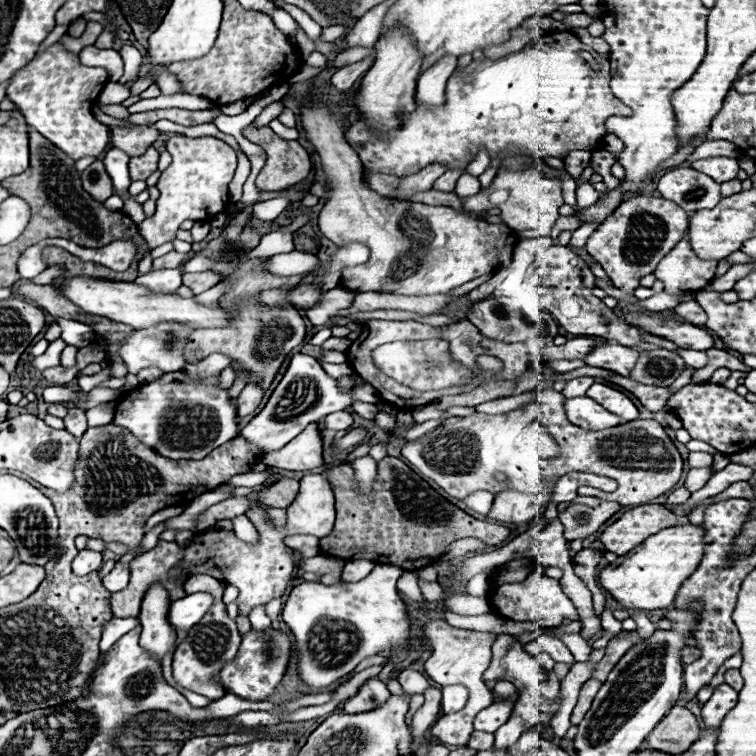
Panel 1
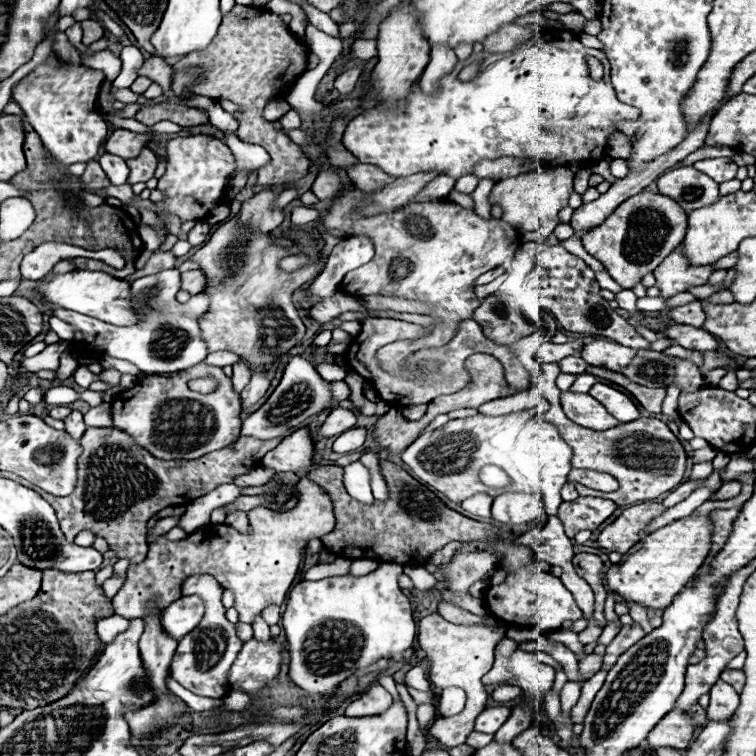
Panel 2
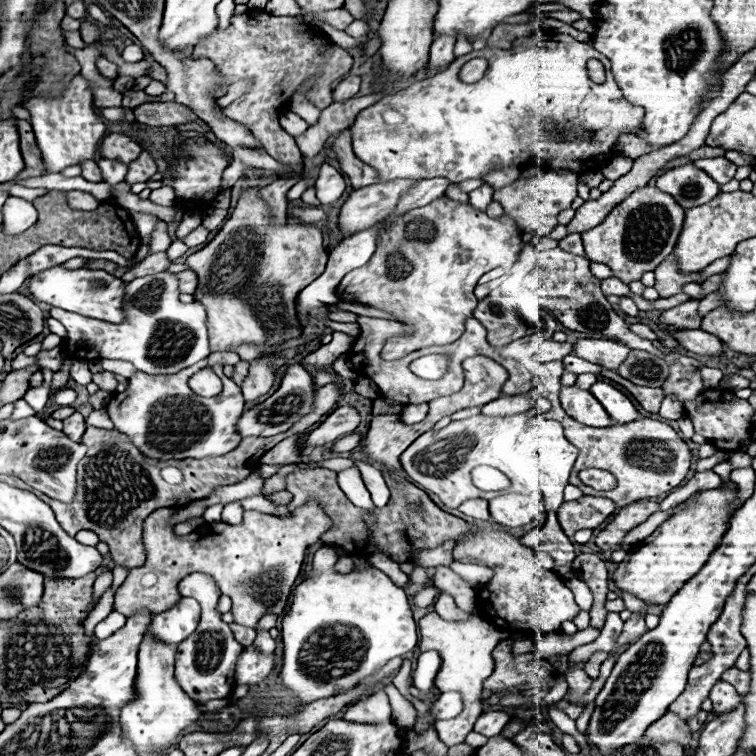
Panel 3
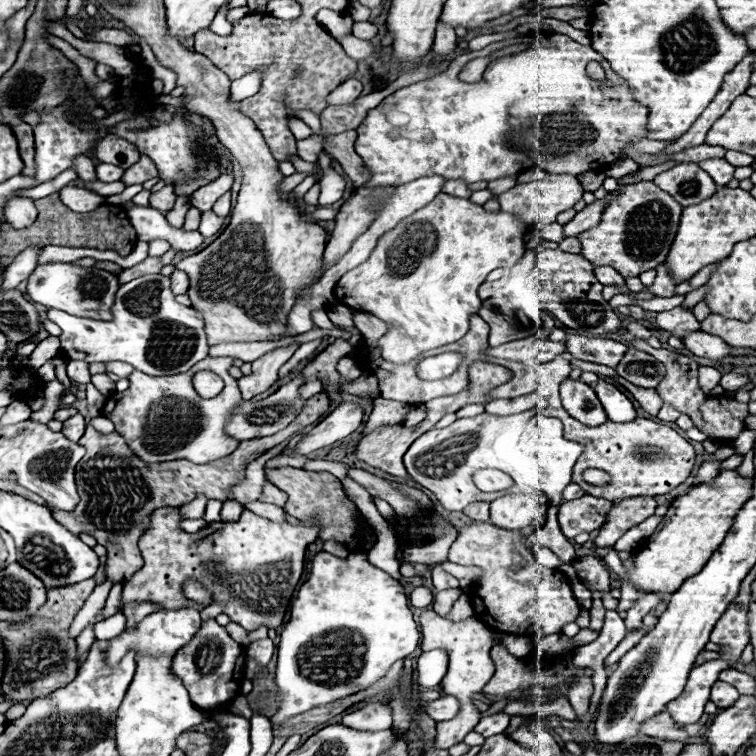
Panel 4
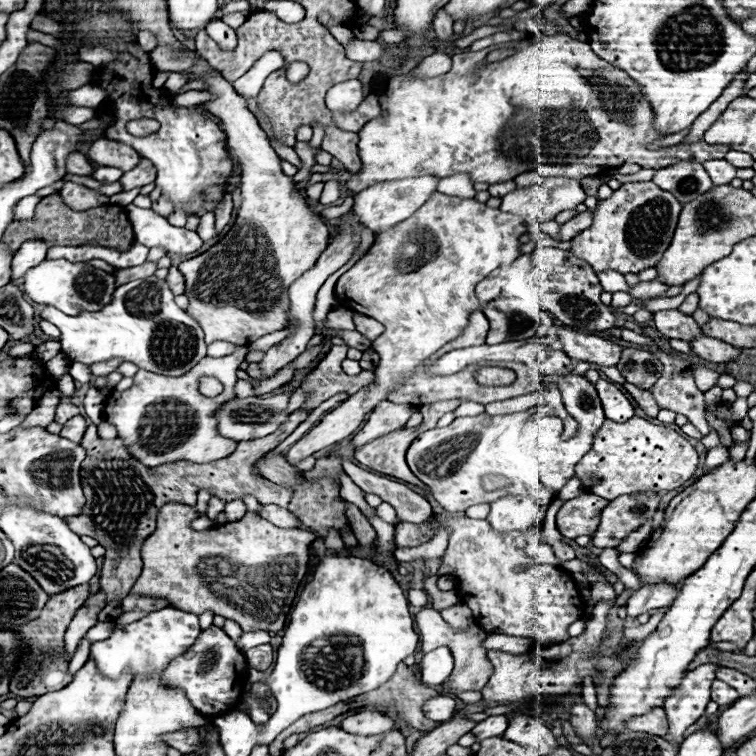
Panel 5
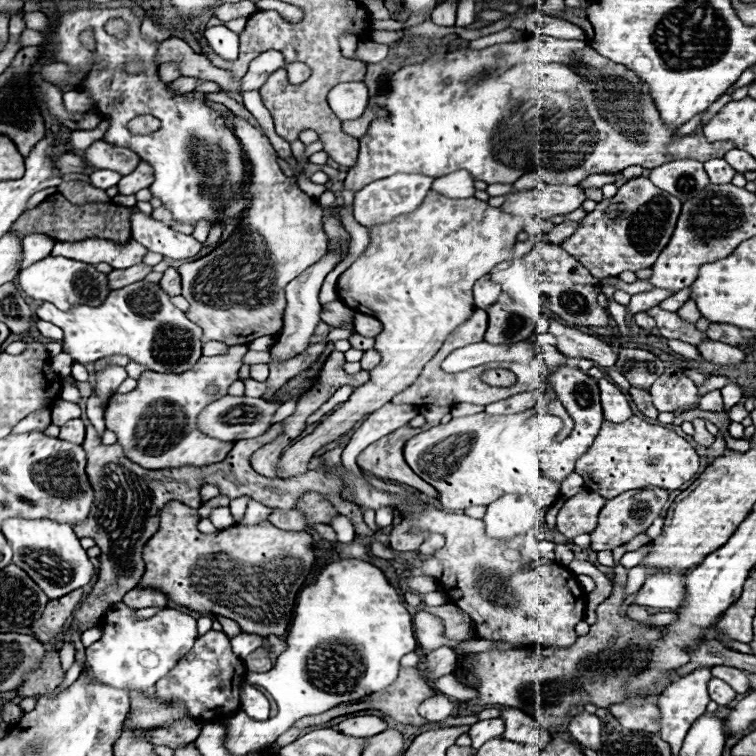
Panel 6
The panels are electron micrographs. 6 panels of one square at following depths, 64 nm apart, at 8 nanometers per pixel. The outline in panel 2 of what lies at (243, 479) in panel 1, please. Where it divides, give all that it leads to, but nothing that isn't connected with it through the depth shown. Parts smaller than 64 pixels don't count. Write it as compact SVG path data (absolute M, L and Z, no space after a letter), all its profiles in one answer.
M260 466L260 468L252 470L250 474L238 476L238 478L234 480L234 484L238 484L238 486L262 486L262 484L266 484L274 474L276 474L276 472L274 472L272 468Z

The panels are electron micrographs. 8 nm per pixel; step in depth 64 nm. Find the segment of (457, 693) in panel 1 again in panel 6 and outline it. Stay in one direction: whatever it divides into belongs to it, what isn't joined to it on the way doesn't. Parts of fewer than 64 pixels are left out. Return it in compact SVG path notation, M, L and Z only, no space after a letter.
M436 694L428 700L424 700L424 704L420 704L418 712L422 718L426 718L428 722L440 722L444 718L448 718L454 710L454 702L442 694Z

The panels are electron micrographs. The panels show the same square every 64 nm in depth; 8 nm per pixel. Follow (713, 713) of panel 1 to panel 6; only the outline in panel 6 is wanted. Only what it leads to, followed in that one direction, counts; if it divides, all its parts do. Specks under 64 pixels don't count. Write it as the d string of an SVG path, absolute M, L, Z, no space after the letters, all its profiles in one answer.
M710 678L710 682L708 682L708 692L710 692L710 698L712 698L716 704L720 704L720 706L730 704L730 702L734 700L734 696L736 696L736 692L734 692L724 680L720 680L720 678Z

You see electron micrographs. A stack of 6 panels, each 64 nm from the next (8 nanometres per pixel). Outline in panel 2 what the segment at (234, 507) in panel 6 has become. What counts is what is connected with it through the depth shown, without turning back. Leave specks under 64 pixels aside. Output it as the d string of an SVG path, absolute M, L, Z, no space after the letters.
M234 510L234 512L230 512L230 514L226 514L226 520L224 520L228 526L232 526L232 528L238 528L240 532L250 532L248 530L248 518L246 518L246 514L244 512L240 512L240 510Z

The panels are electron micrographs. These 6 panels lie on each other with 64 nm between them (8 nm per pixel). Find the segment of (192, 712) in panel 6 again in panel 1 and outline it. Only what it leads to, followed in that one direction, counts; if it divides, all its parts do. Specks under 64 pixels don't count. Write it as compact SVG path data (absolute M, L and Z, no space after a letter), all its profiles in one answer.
M198 574L198 576L190 576L184 582L184 590L186 590L186 594L192 594L192 592L212 594L214 604L206 612L206 616L200 620L200 624L196 624L196 628L192 628L188 632L188 636L184 638L184 642L176 648L176 652L172 656L173 678L180 686L184 686L196 694L202 694L210 700L218 700L226 694L226 690L214 682L214 676L218 676L218 672L224 668L226 662L236 658L236 652L240 648L242 638L238 634L236 622L230 620L226 614L226 606L222 602L224 584L220 584L216 578L212 578L208 574Z

